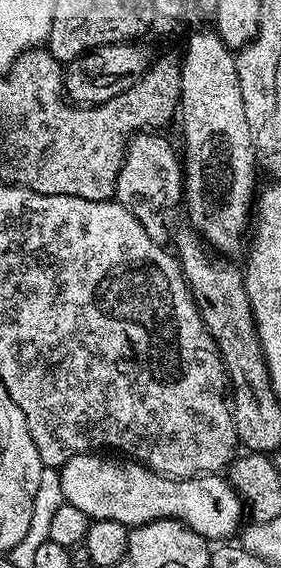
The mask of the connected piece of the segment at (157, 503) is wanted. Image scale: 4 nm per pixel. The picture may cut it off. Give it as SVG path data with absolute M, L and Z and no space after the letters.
M105 454L77 455L69 459L58 471L66 502L76 505L76 509L84 509L84 513L92 521L95 519L120 521L120 525L133 529L157 519L194 519L194 515L198 515L198 523L202 523L202 519L206 519L206 523L210 523L210 527L214 527L214 531L218 531L218 541L230 539L226 533L226 531L230 533L230 527L239 530L234 526L234 519L240 523L243 522L244 508L241 499L234 503L234 515L230 515L230 511L222 511L222 503L218 503L218 511L210 511L210 515L202 515L202 507L198 507L198 503L202 503L202 499L198 499L198 495L202 495L202 491L194 491L194 487L198 487L197 479L167 479L165 475L157 475L150 468L142 466L141 463L135 463L129 458L110 457L114 459L105 459L102 455Z

